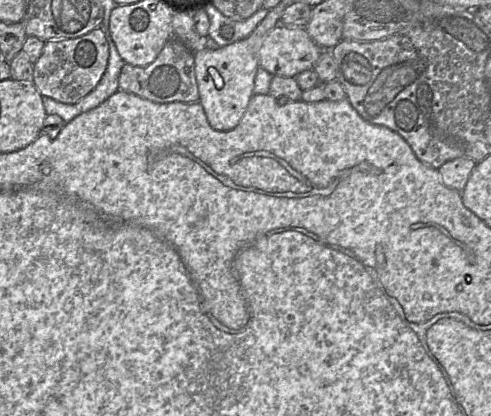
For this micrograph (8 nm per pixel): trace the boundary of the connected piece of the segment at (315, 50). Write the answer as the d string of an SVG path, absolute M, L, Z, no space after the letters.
M276 26L259 50L259 67L272 76L294 78L311 70L322 51L306 29Z

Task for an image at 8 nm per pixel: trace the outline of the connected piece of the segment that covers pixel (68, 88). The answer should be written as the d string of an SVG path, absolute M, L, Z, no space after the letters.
M101 28L79 38L45 43L41 57L34 63L33 84L43 97L64 104L75 104L100 82L109 61L109 44Z

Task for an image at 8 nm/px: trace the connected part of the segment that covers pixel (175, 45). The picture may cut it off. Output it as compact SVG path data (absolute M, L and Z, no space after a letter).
M169 38L157 58L146 67L125 64L119 77L119 90L155 103L196 103L199 91L195 76L194 52L179 39Z

